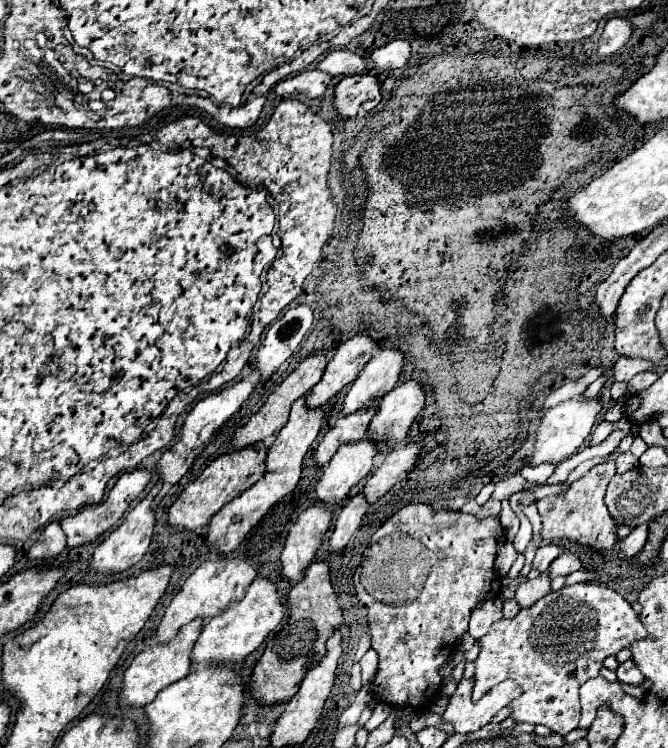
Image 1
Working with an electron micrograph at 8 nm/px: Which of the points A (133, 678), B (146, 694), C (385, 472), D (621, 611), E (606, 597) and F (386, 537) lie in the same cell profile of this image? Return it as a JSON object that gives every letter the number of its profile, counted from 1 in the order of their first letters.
{"A":1,"B":1,"C":2,"D":3,"E":3,"F":4}

